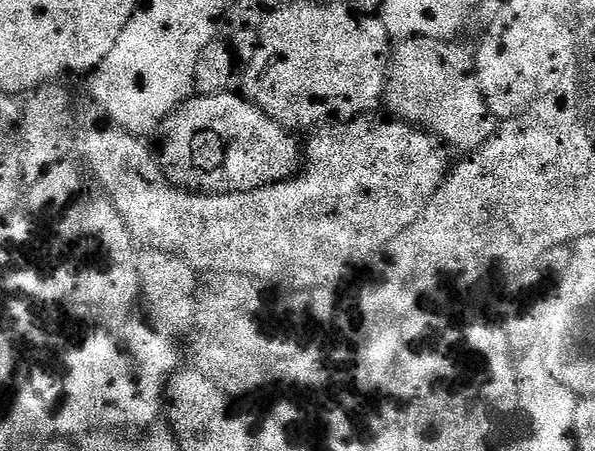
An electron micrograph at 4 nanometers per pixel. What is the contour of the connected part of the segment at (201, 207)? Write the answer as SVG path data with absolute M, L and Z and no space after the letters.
M366 114L357 116L353 120L344 122L330 122L324 126L318 127L312 133L313 136L309 141L303 144L303 163L297 173L289 180L283 182L275 182L268 184L262 188L255 190L247 190L246 192L219 192L216 194L194 194L184 188L177 187L165 177L161 169L161 163L158 162L154 149L149 148L144 139L135 137L129 132L122 132L116 126L108 126L109 128L89 128L80 133L79 136L79 156L85 159L84 167L93 171L95 179L101 183L100 191L108 196L109 201L115 206L115 210L119 210L119 215L123 217L123 222L127 226L127 230L133 235L134 241L138 245L145 248L154 248L155 250L163 250L167 254L175 254L175 258L183 258L183 262L187 262L198 273L206 272L230 272L231 274L247 274L251 278L260 280L266 286L278 284L281 288L289 288L288 290L300 290L302 288L314 288L315 286L336 285L337 279L352 266L356 260L361 260L364 256L369 256L372 252L380 253L385 245L391 242L391 238L396 238L398 234L403 234L403 230L407 230L407 226L411 226L411 222L415 222L415 218L419 218L419 214L423 214L423 210L427 206L427 202L436 192L441 189L441 183L451 171L451 155L450 149L438 137L430 134L428 131L422 130L412 124L406 124L405 121L396 118L388 118L384 120L378 114Z

